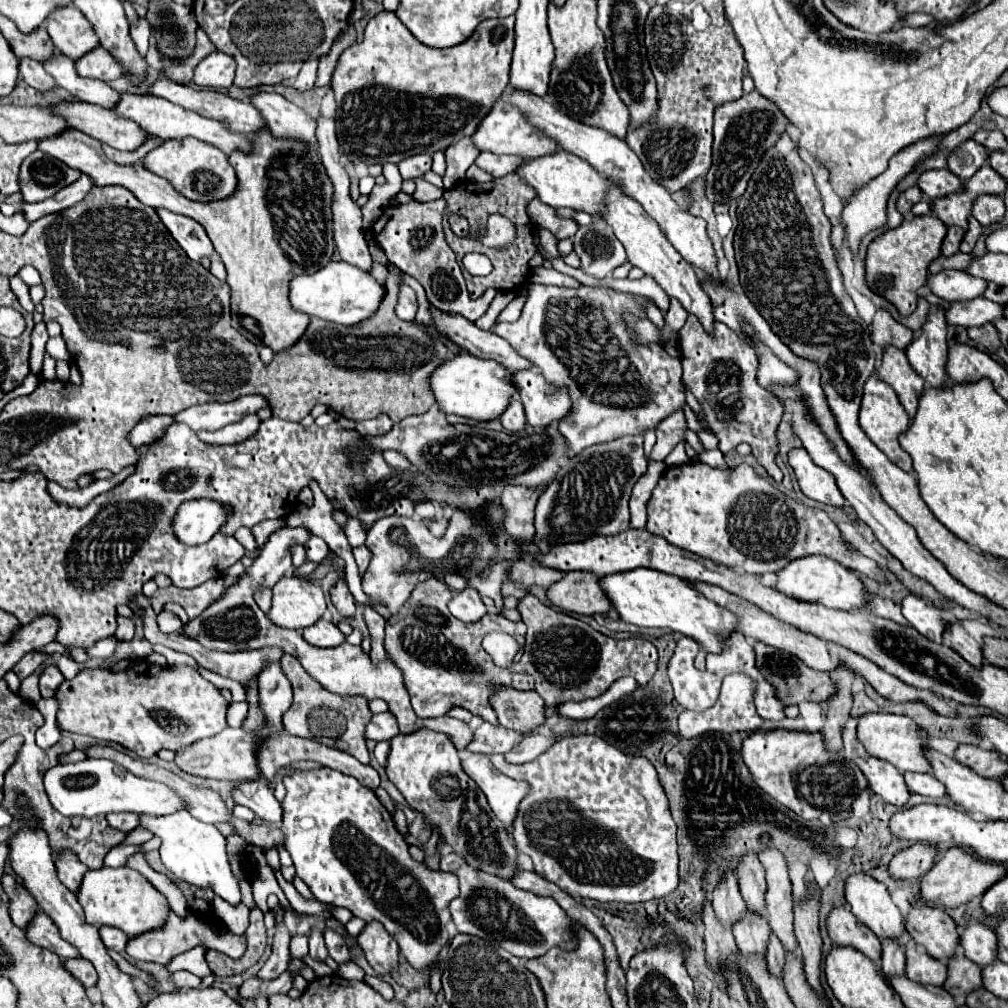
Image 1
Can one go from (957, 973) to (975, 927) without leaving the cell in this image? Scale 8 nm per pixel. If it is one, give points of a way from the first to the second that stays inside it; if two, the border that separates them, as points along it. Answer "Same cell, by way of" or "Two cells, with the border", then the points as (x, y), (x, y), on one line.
Two cells, with the border (958, 950), (961, 950), (964, 953), (964, 956), (966, 956), (966, 958), (969, 958), (972, 962), (975, 962), (978, 966), (981, 967)

